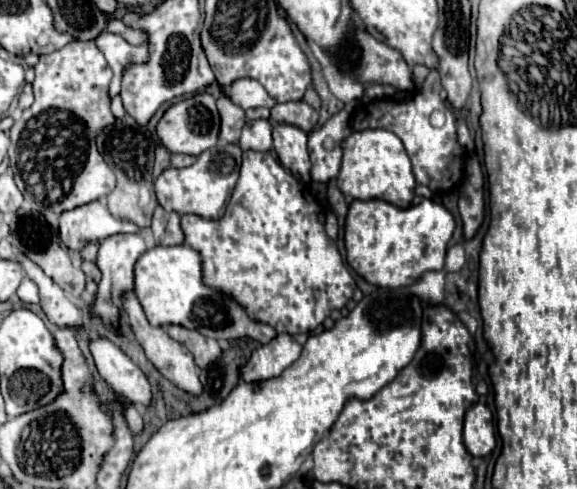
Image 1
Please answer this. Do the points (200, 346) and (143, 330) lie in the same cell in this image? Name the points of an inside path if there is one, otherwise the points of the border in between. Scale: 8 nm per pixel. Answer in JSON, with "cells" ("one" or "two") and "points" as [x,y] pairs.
{"cells":"two","points":[[164,327],[166,333],[172,339],[188,348],[188,351],[194,356],[194,361],[199,370]]}

